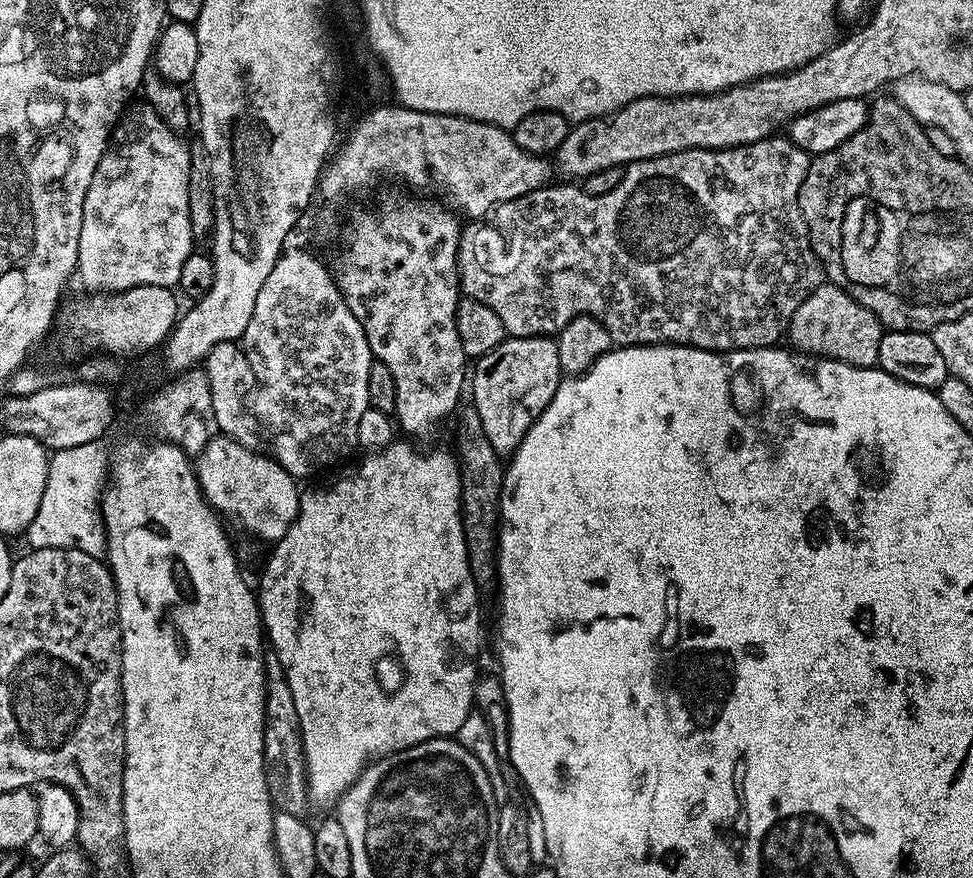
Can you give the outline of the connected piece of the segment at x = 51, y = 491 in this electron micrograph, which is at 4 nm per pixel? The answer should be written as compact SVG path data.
M93 442L83 444L82 446L70 446L63 450L57 451L54 458L48 461L48 473L46 474L46 490L42 490L42 502L38 502L38 510L34 514L34 522L30 522L26 539L28 539L27 547L33 548L73 548L74 550L82 550L86 554L97 558L103 557L108 550L108 533L104 531L104 518L102 515L102 493L106 487L106 452L100 449L99 443Z

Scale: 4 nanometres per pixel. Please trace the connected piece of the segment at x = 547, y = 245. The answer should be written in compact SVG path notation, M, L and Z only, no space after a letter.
M780 134L767 136L764 140L758 142L750 142L743 144L737 148L691 148L690 150L682 150L674 154L666 154L665 156L655 156L649 160L639 160L624 168L624 177L622 182L618 182L618 186L614 186L614 190L610 190L610 194L602 194L601 196L591 196L584 192L583 187L574 185L572 182L560 182L564 184L549 183L543 188L534 190L530 194L522 194L522 198L514 198L510 202L502 202L498 206L494 206L489 210L487 216L477 219L473 228L465 227L460 238L460 253L456 259L456 265L460 267L460 290L467 299L477 300L486 306L490 306L490 310L494 310L498 314L498 318L502 318L502 326L508 336L552 336L558 334L566 326L566 322L570 322L576 316L593 316L598 322L602 322L602 326L606 326L606 330L610 330L610 338L613 345L631 346L633 344L684 344L687 348L704 348L708 352L730 352L737 348L770 348L777 343L779 336L785 335L788 324L792 320L792 315L798 310L798 306L802 306L802 302L809 296L812 291L822 282L822 265L820 259L814 254L812 243L808 237L808 227L802 218L802 210L798 202L798 194L802 182L808 173L808 165L810 156L805 149L800 148L793 140L785 138Z

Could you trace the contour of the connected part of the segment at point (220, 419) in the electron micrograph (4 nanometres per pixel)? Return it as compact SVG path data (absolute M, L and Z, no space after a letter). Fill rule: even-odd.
M230 340L222 342L210 350L210 354L202 362L202 367L210 384L210 399L214 402L217 429L234 442L238 442L243 448L259 449L262 429L255 412L249 407L256 379L254 370L250 370L250 362L246 358L243 347Z

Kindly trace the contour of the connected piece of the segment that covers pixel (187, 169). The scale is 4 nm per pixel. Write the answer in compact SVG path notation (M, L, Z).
M147 102L133 103L112 129L108 149L90 178L86 202L82 206L82 234L78 238L78 280L92 294L125 292L138 286L162 286L175 289L180 283L182 265L194 250L190 230L188 187L192 184L192 152L184 145L184 136L171 129Z

